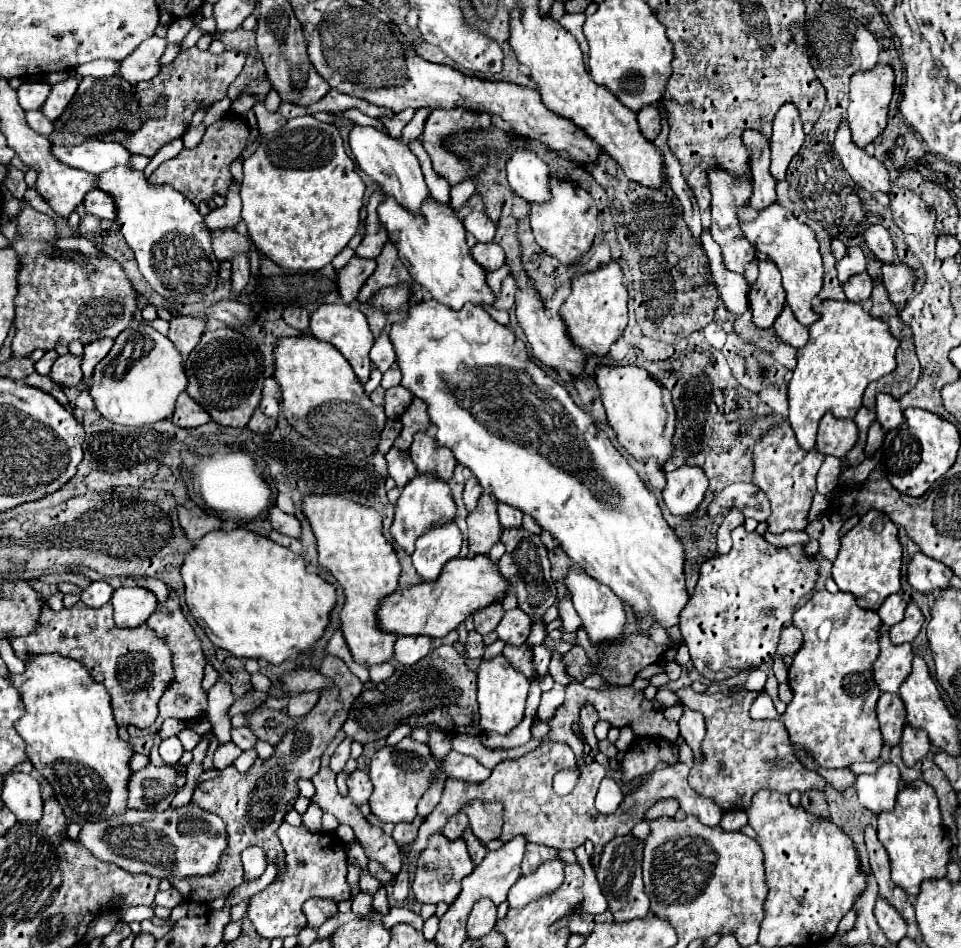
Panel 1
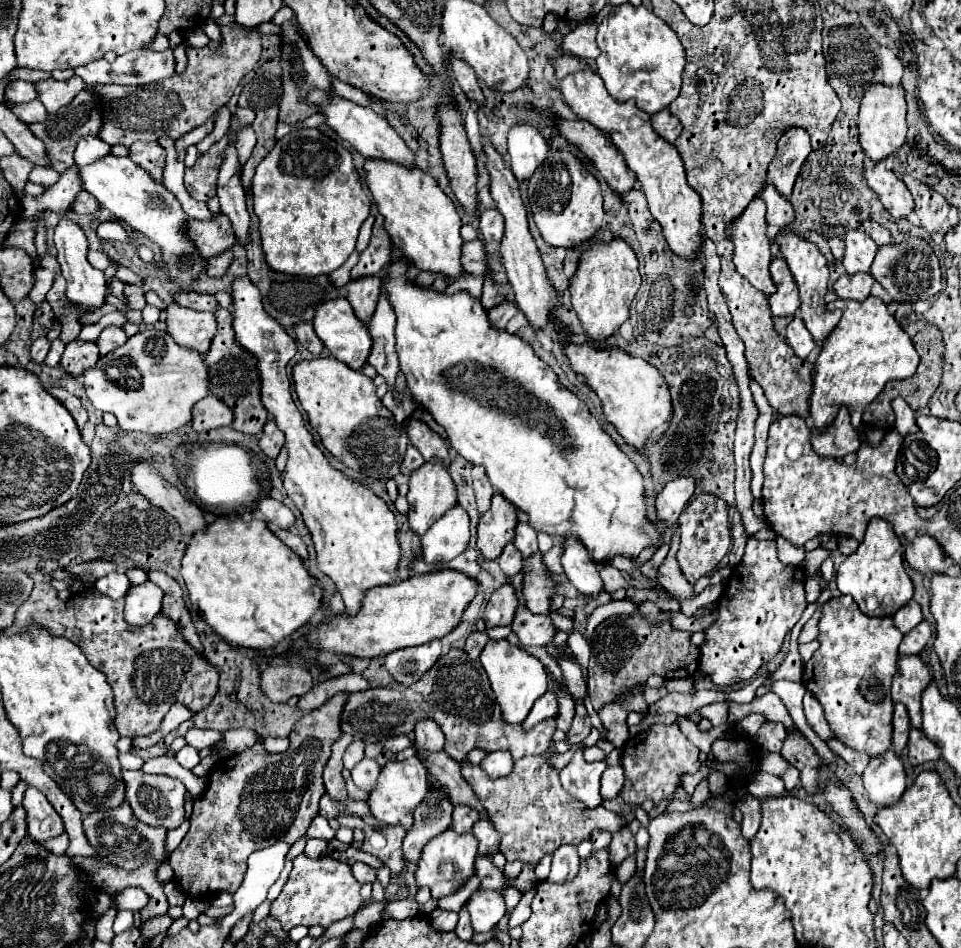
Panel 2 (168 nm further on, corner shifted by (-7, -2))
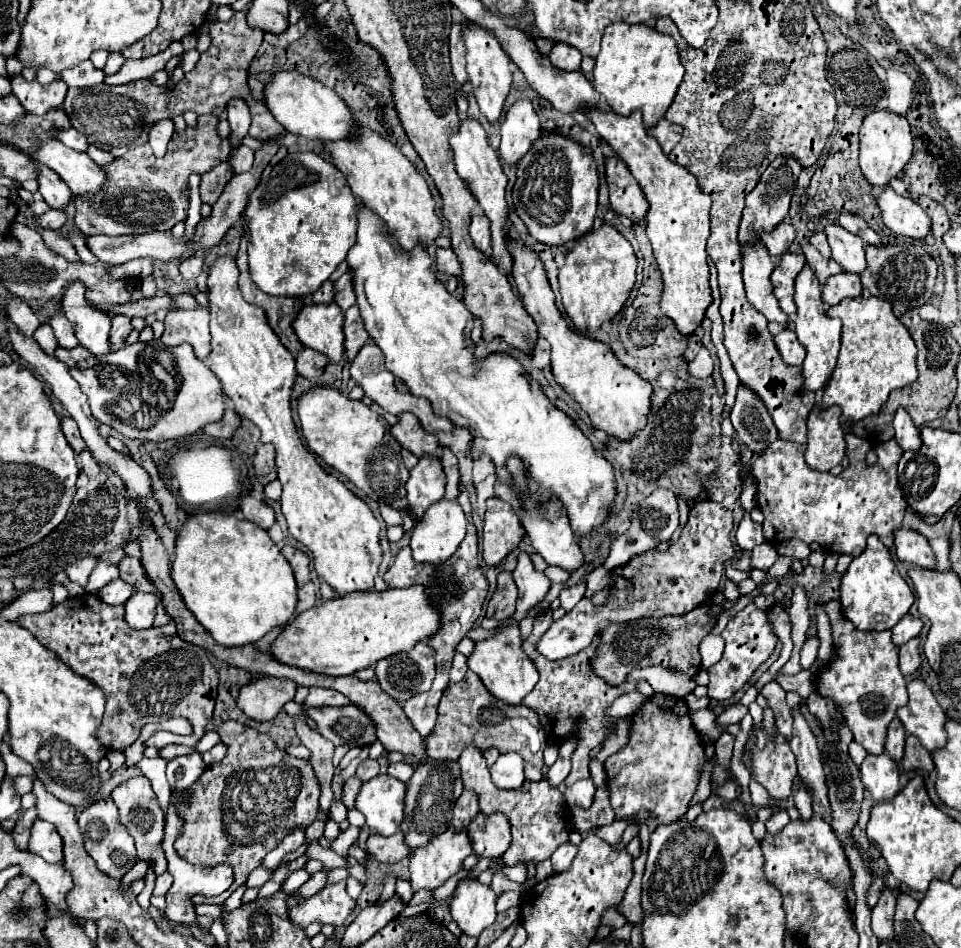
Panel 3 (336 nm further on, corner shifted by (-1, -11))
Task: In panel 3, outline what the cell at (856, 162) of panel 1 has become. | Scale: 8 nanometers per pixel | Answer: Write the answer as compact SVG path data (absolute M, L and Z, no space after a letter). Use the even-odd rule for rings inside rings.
M887 186L879 196L879 208L885 226L897 236L925 240L931 234L931 220L923 208L911 198L895 194L891 186Z

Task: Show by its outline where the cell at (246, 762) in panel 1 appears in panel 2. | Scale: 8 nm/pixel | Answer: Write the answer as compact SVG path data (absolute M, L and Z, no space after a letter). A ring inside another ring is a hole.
M263 739L263 747L267 753L283 753L287 749L287 739Z

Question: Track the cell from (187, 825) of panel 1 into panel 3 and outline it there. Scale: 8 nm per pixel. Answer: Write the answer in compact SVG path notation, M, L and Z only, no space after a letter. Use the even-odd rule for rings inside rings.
M99 798L93 804L89 804L87 808L83 808L83 812L77 816L77 824L79 830L85 838L85 850L87 854L95 860L97 868L113 878L121 878L127 870L133 868L135 864L135 844L133 838L129 836L127 828L119 822L117 816L117 806L111 798Z

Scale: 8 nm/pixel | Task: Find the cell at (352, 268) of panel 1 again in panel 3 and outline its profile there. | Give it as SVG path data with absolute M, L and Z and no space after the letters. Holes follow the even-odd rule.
M353 306L345 312L343 332L345 332L345 360L351 362L357 356L357 352L365 346L365 342L369 340L369 334L365 332L357 306Z

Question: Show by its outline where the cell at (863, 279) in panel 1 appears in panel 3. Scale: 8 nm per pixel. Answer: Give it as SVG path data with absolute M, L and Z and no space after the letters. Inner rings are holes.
M841 272L841 274L829 276L829 280L823 284L823 300L829 306L839 304L843 298L857 298L857 296L861 296L859 274Z

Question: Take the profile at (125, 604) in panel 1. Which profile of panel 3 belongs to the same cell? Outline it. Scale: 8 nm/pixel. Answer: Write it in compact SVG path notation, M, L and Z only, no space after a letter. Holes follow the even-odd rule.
M135 592L127 604L125 604L125 620L131 628L143 630L151 628L155 620L155 608L157 608L159 598L155 594L145 594L145 592Z

